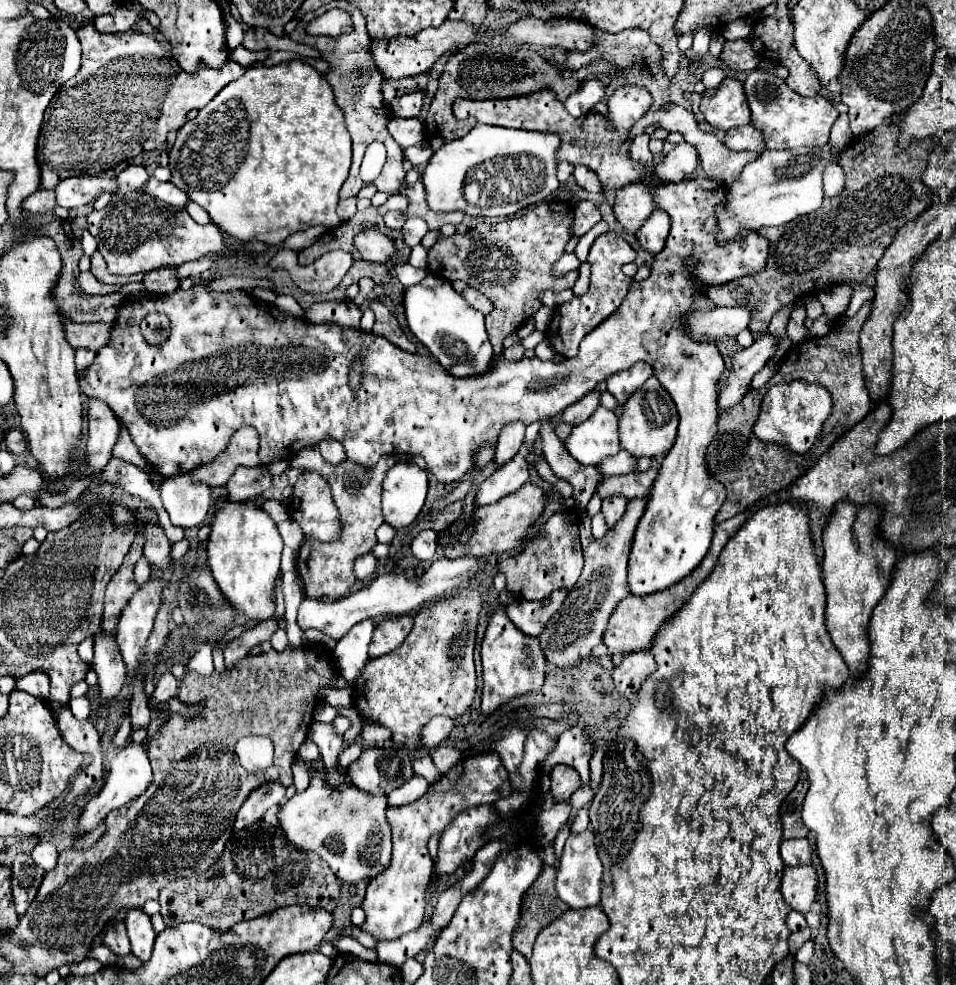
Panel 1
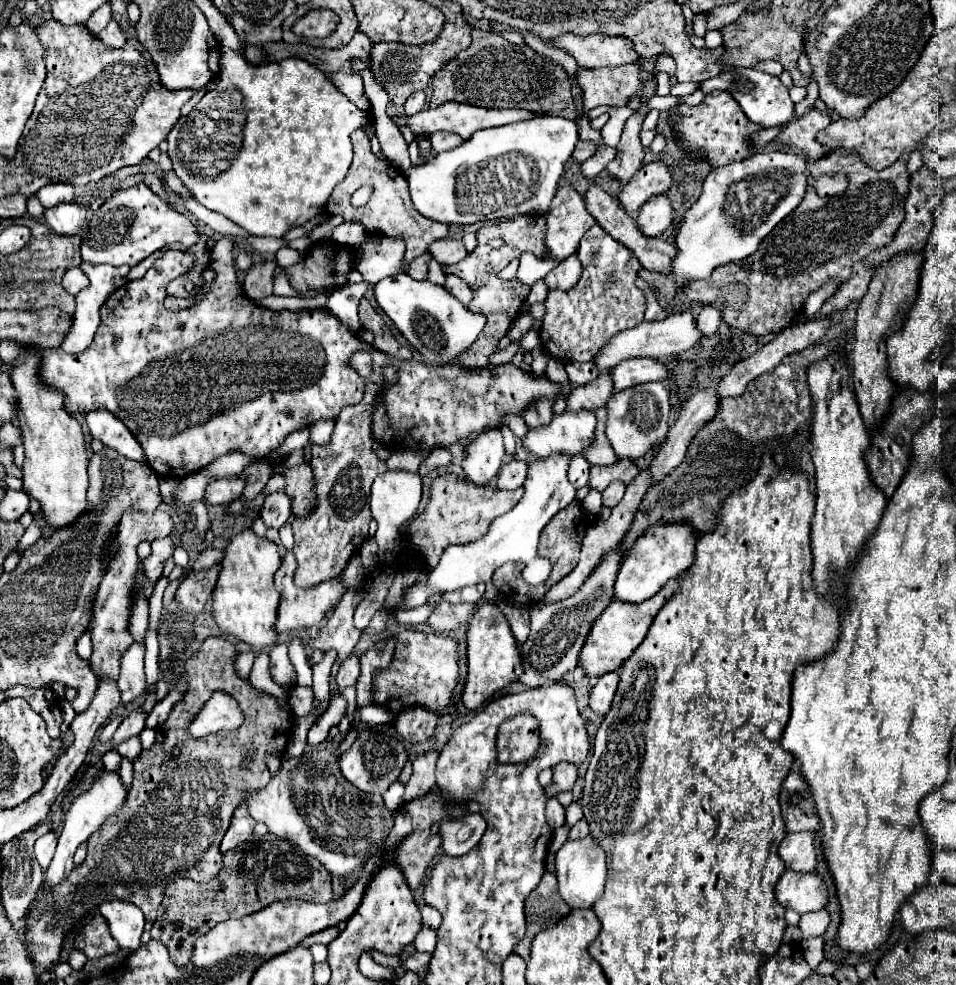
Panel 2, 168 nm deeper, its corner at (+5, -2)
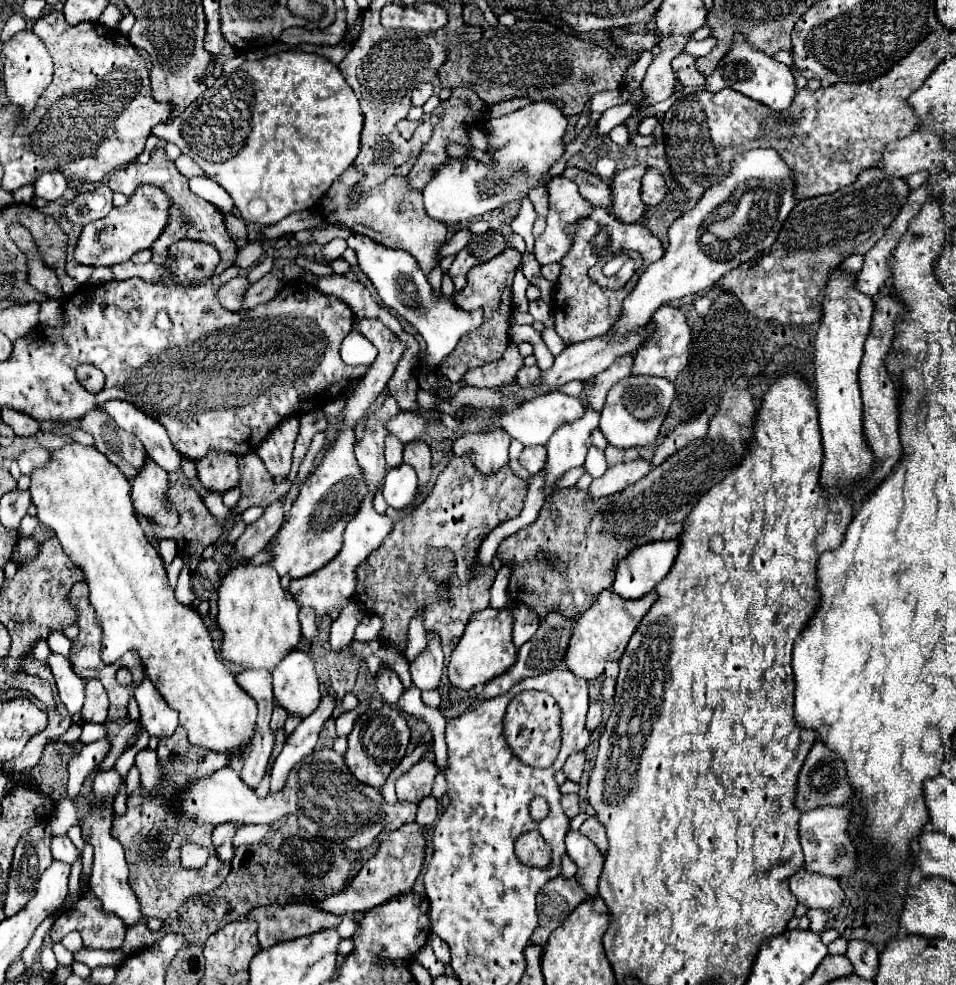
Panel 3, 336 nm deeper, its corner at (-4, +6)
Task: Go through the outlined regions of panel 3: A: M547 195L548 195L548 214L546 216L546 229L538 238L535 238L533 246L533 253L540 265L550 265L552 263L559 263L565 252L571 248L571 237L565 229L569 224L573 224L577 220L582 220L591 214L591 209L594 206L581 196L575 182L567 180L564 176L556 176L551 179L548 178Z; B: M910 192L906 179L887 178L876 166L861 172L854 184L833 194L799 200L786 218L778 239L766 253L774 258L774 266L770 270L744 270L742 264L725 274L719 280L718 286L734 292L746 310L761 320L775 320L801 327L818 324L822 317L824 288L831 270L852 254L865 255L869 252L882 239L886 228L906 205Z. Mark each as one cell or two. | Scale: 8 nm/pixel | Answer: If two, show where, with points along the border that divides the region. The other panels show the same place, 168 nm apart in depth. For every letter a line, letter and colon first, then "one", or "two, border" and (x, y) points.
A: one
B: one

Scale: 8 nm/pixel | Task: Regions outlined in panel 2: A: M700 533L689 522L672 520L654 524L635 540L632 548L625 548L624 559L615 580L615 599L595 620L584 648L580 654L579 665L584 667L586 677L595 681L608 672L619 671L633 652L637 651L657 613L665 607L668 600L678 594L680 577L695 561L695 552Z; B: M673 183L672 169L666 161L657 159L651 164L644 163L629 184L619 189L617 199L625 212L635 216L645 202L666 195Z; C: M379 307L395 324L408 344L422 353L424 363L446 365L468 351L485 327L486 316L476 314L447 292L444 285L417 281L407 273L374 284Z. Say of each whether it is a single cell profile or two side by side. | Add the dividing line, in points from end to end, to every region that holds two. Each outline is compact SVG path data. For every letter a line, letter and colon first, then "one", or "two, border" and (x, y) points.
A: two, border (679, 578), (672, 577), (652, 596), (638, 603), (615, 599)
B: one
C: one

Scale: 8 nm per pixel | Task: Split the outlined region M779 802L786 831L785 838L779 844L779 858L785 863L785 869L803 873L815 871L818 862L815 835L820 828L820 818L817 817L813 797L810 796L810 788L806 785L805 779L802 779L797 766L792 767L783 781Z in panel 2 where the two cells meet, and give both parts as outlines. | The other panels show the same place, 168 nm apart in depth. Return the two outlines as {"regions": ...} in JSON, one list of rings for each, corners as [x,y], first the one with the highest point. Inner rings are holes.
{"regions":[[[[797,766],[792,767],[783,781],[779,802],[786,833],[814,832],[820,828],[810,788]]],[[[814,832],[786,833],[779,844],[778,855],[785,863],[785,869],[795,872],[813,872],[816,870],[818,855]]]]}

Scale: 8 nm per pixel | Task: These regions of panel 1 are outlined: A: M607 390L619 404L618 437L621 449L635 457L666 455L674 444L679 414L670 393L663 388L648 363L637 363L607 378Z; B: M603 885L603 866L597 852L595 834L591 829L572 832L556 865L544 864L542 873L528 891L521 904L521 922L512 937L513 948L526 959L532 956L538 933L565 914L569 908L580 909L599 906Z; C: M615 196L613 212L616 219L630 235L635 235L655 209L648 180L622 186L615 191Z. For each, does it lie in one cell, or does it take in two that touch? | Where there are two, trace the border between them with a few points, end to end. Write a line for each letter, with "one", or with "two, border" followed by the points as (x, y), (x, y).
A: two, border (653, 375), (638, 387), (619, 407)
B: two, border (556, 864), (554, 886), (557, 895), (569, 907)
C: one

